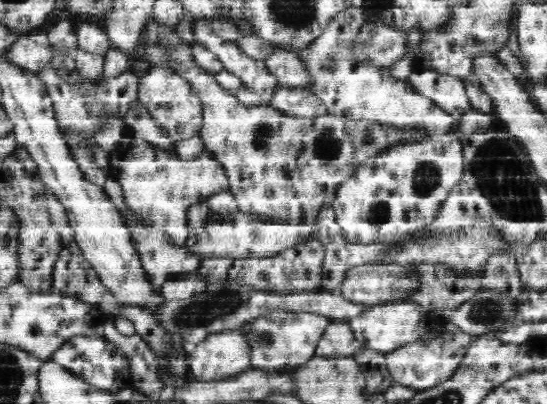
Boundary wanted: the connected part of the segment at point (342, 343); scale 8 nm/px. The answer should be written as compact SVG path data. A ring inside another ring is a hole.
M334 320L318 341L315 355L322 357L353 356L361 344L356 340L347 320Z

